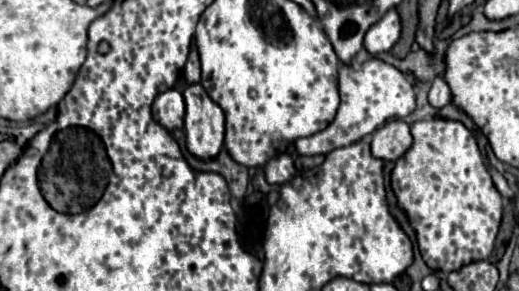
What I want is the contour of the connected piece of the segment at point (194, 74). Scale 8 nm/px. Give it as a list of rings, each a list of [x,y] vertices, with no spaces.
[[[192,39],[190,43],[190,55],[184,67],[184,77],[188,83],[198,83],[200,81],[200,61],[198,61],[198,51],[196,51],[196,43]]]

